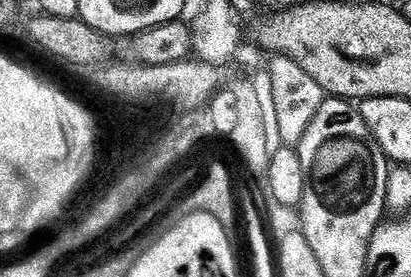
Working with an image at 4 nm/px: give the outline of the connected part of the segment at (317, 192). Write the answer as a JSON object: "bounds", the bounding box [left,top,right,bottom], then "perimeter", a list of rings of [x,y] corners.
{"bounds":[297,98,391,234],"perimeter":[[[327,98],[309,122],[297,151],[306,176],[306,192],[301,203],[302,232],[311,232],[311,216],[319,212],[320,206],[329,208],[335,217],[330,222],[330,232],[334,234],[340,234],[343,226],[349,223],[348,210],[388,207],[391,164],[365,122],[362,111],[352,101]]]}

